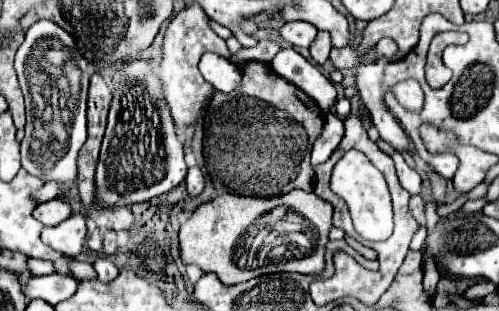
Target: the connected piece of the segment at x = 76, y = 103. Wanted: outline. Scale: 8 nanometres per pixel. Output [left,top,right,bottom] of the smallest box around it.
[16,21,90,197]

